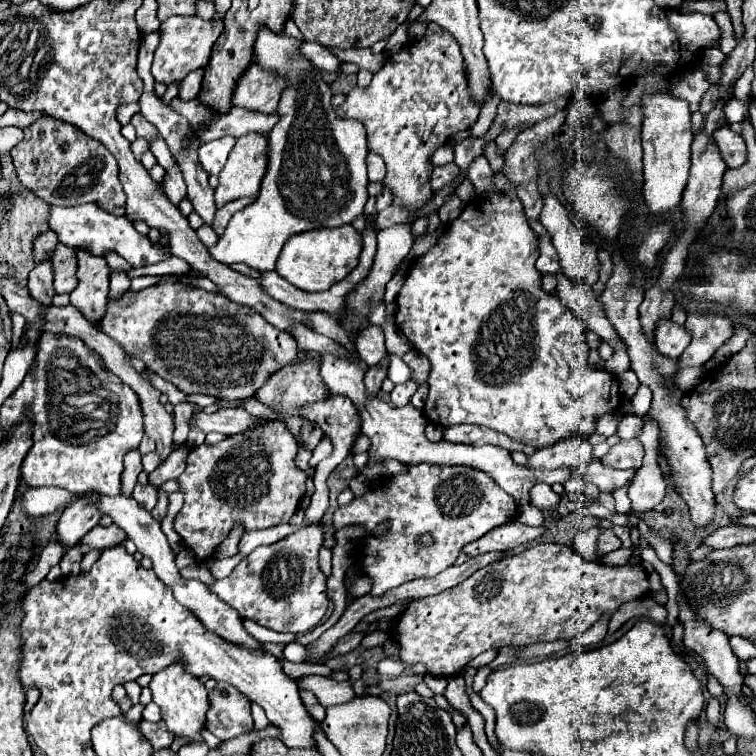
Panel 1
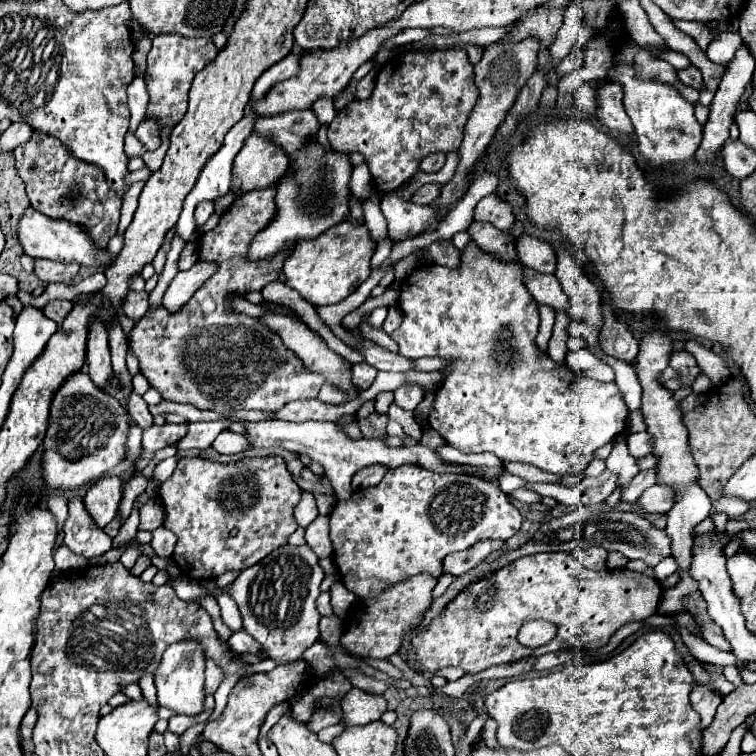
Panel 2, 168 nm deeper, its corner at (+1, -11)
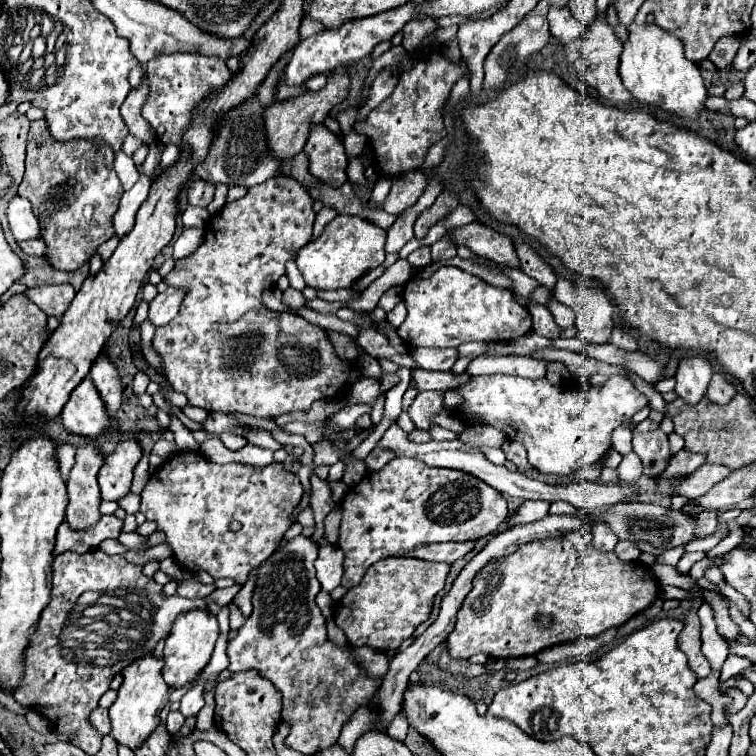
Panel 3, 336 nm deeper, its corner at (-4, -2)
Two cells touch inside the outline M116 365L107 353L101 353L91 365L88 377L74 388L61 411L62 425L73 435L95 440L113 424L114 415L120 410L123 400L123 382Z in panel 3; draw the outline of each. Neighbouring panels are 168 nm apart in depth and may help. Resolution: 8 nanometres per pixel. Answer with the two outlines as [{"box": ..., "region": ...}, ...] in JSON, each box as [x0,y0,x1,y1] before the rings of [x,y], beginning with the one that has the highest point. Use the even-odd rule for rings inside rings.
[{"box":[88,352,124,415],"region":[[[103,352],[95,359],[88,377],[91,377],[96,389],[99,390],[109,415],[117,415],[122,406],[124,387],[118,369],[107,353]]]},{"box":[60,377,114,440],"region":[[[86,377],[74,388],[60,416],[67,432],[93,440],[114,422],[91,377]]]}]

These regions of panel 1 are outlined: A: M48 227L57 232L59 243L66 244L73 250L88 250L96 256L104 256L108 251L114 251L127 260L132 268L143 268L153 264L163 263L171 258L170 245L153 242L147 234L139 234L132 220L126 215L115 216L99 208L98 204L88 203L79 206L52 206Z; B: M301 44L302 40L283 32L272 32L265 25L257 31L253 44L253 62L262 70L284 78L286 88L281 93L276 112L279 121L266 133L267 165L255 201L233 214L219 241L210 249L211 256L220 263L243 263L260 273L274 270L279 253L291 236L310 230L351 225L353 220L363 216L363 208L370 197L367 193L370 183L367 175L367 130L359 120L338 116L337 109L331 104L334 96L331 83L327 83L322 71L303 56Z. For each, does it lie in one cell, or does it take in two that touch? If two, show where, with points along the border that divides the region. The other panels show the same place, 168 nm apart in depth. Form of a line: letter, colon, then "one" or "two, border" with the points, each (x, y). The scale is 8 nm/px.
A: one
B: one

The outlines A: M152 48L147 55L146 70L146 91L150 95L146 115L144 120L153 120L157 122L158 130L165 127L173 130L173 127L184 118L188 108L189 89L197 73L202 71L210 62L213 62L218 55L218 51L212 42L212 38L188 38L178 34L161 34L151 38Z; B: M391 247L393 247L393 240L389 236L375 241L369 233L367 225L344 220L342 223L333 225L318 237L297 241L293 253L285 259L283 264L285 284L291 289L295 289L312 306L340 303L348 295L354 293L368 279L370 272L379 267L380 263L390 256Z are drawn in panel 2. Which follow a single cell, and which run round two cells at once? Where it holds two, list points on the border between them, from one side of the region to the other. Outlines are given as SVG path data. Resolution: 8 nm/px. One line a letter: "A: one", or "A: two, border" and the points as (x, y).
A: one
B: two, border (377, 241), (369, 261), (369, 267), (372, 270)

